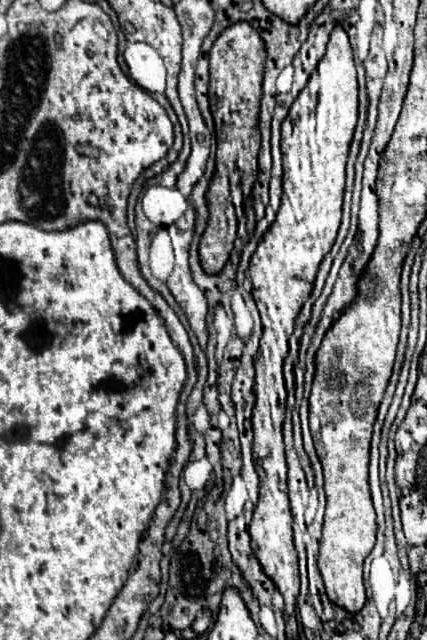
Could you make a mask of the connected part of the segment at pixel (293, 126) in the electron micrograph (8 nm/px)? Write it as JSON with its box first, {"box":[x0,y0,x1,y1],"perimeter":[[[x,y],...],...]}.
{"box":[249,26,357,620],"perimeter":[[[335,26],[335,30],[331,32],[331,40],[327,44],[327,52],[325,52],[325,58],[319,62],[315,74],[309,78],[307,86],[303,88],[303,92],[297,96],[297,100],[293,102],[283,126],[281,126],[281,152],[283,152],[283,198],[281,198],[281,208],[279,208],[279,214],[277,214],[277,220],[273,222],[273,226],[269,228],[269,232],[265,234],[265,238],[261,240],[261,244],[257,246],[257,252],[251,256],[251,264],[249,264],[249,274],[251,274],[251,280],[253,280],[253,298],[259,306],[259,312],[261,312],[261,302],[265,306],[265,318],[261,314],[261,320],[263,320],[263,336],[261,336],[261,348],[259,348],[259,358],[257,358],[257,364],[255,364],[255,384],[253,387],[256,395],[256,404],[253,408],[251,422],[253,422],[253,462],[255,462],[255,468],[257,468],[257,474],[259,474],[259,504],[253,512],[253,522],[251,522],[251,544],[253,544],[253,550],[255,550],[255,556],[261,564],[261,568],[265,568],[265,576],[269,576],[273,580],[273,584],[277,586],[277,590],[281,592],[281,596],[285,598],[285,616],[289,620],[295,618],[295,604],[297,604],[297,594],[299,594],[299,568],[297,568],[297,550],[293,546],[293,530],[291,530],[291,524],[293,524],[293,516],[289,512],[289,498],[287,498],[287,464],[285,464],[285,446],[283,446],[283,420],[285,420],[285,403],[286,403],[286,388],[283,376],[283,360],[287,358],[287,352],[289,352],[289,338],[295,330],[295,320],[303,308],[303,304],[309,300],[311,292],[313,292],[313,284],[315,284],[315,276],[317,276],[317,270],[323,262],[323,258],[329,254],[333,242],[335,242],[335,236],[337,236],[337,230],[341,226],[341,204],[343,204],[343,190],[345,190],[345,164],[347,164],[347,154],[349,154],[349,144],[353,140],[353,132],[355,132],[355,126],[357,126],[357,74],[355,74],[355,63],[353,62],[353,56],[351,56],[351,46],[349,46],[349,38],[345,34],[345,30],[341,26]]]}

